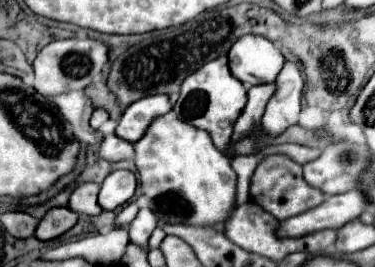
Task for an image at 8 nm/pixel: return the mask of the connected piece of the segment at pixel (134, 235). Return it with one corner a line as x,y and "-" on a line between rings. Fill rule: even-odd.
141,207
139,213
137,213
137,217
129,225
131,243
137,245
137,247
141,247
141,249
147,249
147,239
151,237
151,233
153,233
155,227
157,227
155,215
147,207

